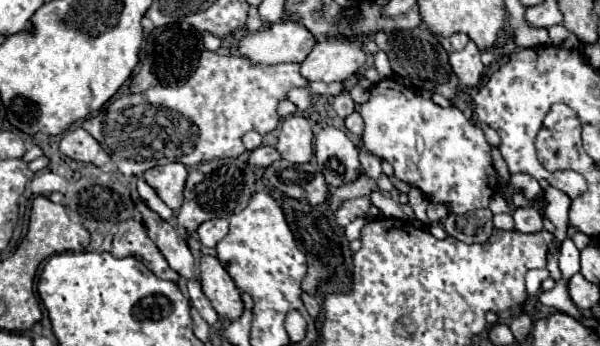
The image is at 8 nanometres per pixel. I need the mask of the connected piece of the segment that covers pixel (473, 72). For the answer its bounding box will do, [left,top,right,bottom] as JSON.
[449,41,483,87]

